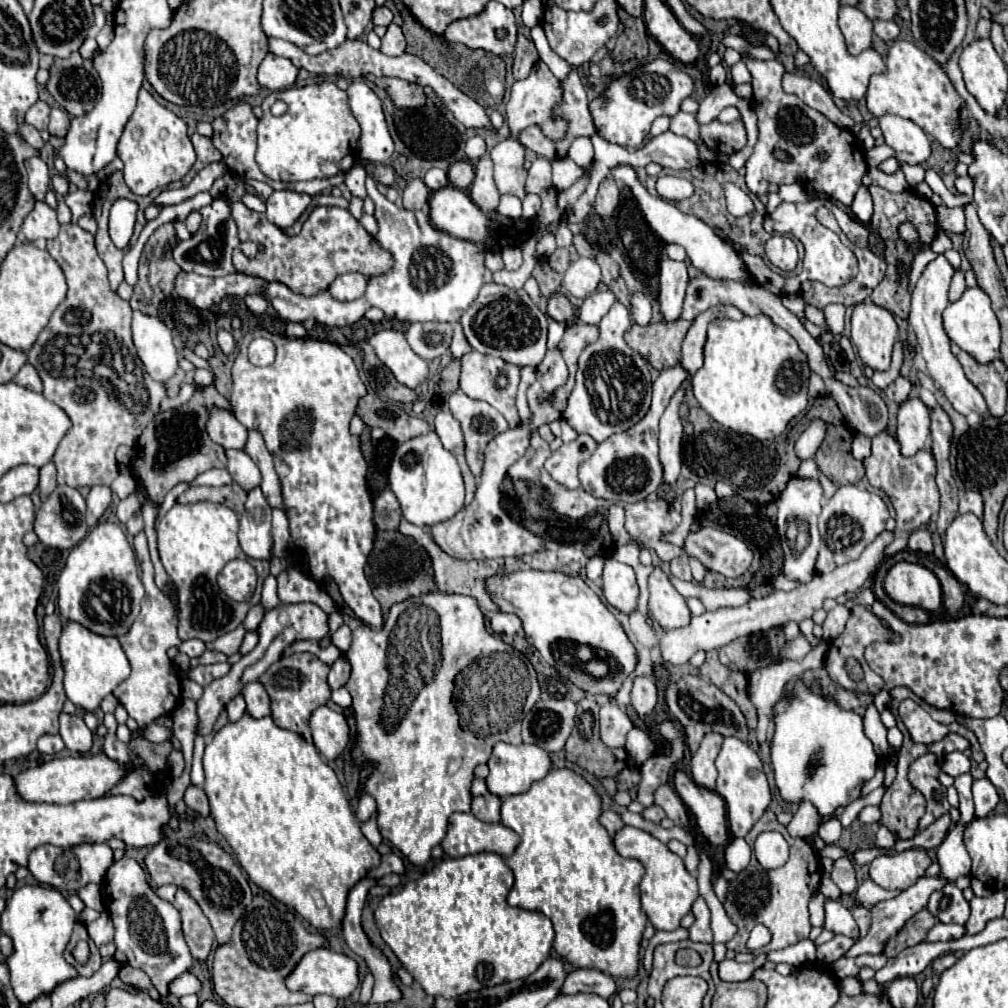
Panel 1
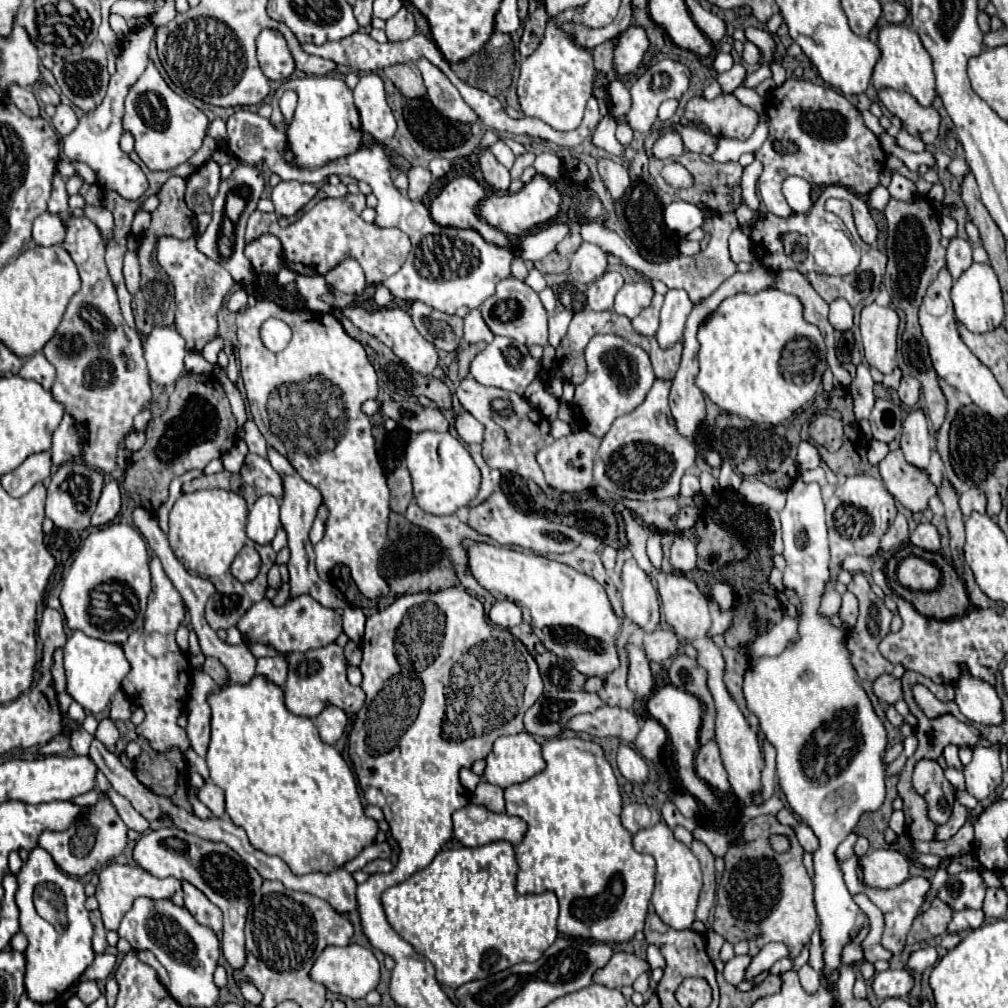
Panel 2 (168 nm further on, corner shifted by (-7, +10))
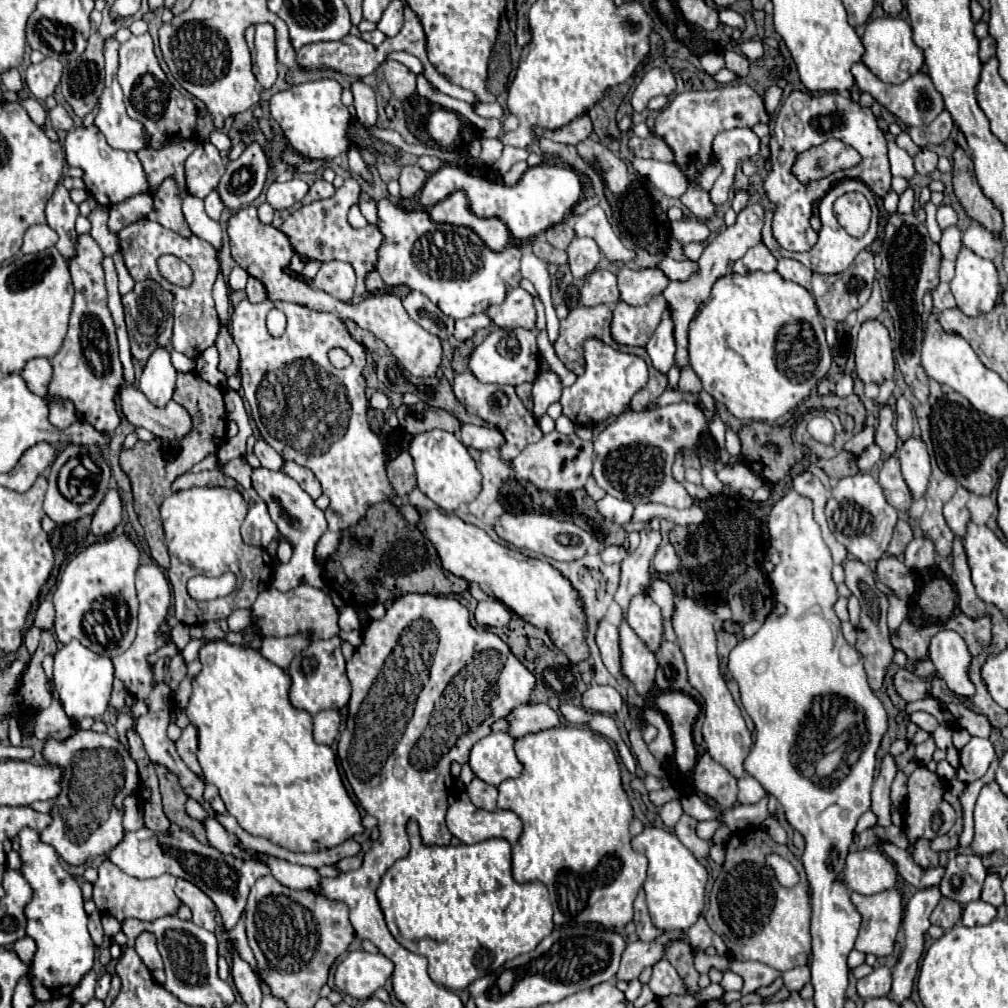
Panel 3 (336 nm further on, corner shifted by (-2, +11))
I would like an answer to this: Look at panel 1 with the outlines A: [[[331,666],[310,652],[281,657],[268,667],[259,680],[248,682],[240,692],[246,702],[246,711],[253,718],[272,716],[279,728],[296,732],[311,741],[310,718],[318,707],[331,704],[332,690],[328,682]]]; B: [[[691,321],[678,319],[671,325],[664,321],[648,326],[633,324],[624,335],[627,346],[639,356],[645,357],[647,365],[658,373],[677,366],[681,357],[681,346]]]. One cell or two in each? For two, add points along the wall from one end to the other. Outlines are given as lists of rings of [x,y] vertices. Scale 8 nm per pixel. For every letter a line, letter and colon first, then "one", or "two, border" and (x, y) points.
A: two, border (259, 680), (269, 696), (271, 714)
B: one

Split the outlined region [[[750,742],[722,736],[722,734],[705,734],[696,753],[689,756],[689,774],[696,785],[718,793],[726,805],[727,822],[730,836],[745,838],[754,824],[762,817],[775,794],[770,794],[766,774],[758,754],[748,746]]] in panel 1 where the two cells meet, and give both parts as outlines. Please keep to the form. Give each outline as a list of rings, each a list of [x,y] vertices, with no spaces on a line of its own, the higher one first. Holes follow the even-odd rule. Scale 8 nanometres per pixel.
[[[717,733],[705,734],[696,753],[689,756],[689,774],[696,785],[715,791],[717,781],[716,757],[725,736]]]
[[[734,736],[725,737],[715,761],[717,769],[715,792],[725,802],[730,836],[743,839],[762,817],[764,811],[769,809],[770,802],[775,798],[775,794],[770,794],[770,786],[762,770],[762,762],[758,754],[748,746],[749,744],[750,742],[734,738]]]

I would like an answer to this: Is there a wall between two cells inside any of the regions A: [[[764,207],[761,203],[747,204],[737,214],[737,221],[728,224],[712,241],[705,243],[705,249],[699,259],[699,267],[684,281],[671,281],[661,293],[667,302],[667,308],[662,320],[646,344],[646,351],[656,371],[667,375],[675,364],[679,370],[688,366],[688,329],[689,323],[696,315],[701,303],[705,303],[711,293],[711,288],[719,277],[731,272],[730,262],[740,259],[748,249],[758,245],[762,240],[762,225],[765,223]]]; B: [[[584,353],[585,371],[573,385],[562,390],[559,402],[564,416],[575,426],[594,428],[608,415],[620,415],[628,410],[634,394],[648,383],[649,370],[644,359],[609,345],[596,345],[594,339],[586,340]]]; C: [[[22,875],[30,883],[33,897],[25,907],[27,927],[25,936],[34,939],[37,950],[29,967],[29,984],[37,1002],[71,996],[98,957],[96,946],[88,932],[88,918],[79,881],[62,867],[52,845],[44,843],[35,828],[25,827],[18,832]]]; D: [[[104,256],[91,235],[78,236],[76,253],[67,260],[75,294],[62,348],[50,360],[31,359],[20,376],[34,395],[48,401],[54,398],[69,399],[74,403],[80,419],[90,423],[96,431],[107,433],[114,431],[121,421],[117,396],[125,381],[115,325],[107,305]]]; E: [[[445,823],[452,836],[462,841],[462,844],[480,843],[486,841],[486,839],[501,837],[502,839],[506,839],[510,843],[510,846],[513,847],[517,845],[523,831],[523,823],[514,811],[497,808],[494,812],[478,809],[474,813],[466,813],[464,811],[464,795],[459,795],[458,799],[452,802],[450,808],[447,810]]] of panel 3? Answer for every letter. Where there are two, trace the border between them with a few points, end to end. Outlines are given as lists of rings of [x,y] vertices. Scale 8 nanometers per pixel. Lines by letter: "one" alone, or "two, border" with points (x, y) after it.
A: two, border (668, 307), (673, 323), (673, 341), (675, 343), (674, 364)
B: one
C: one
D: two, border (49, 360), (52, 367), (52, 375), (48, 385), (47, 399)
E: one

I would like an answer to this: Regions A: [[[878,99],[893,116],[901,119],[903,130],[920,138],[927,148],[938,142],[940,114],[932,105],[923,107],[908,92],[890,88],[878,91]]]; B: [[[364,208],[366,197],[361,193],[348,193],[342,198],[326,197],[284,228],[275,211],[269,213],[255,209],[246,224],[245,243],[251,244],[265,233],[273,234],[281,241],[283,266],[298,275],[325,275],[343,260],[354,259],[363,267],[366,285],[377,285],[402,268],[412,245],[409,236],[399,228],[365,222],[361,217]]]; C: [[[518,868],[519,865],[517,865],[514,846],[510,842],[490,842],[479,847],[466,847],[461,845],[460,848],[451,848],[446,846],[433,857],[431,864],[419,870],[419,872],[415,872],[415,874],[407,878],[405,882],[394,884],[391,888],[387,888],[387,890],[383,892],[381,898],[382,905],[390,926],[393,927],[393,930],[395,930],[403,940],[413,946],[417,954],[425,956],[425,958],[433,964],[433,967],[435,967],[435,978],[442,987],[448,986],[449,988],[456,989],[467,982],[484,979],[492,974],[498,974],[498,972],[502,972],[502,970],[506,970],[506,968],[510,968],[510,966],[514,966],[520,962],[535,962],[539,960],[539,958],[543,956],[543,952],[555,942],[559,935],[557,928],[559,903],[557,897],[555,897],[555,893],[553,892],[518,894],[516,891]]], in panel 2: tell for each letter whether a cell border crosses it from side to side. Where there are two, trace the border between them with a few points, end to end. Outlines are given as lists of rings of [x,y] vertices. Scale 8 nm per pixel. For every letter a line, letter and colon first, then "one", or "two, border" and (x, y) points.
A: one
B: one
C: one

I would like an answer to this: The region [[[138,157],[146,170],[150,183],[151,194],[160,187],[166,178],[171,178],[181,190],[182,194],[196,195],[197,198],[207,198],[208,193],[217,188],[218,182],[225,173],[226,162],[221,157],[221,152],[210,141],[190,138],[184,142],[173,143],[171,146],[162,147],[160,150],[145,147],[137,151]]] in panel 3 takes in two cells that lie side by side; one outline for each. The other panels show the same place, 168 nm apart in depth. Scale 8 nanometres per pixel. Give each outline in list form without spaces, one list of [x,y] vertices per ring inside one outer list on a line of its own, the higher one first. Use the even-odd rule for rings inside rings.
[[[190,138],[184,142],[162,147],[160,150],[145,147],[137,151],[144,170],[146,170],[151,194],[155,193],[166,178],[173,179],[182,194],[188,193],[185,182],[185,164],[196,147],[196,139]]]
[[[197,141],[197,147],[193,153],[189,155],[185,164],[185,182],[187,184],[187,192],[191,195],[196,195],[197,198],[207,198],[208,193],[217,188],[218,182],[224,175],[226,162],[221,157],[221,152],[216,149],[216,146],[210,141]]]

